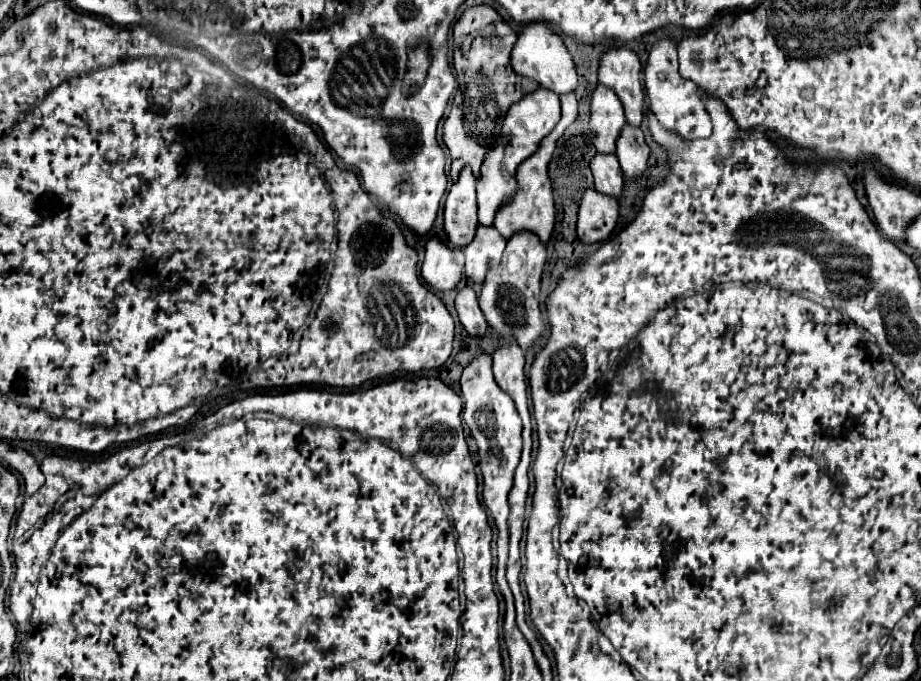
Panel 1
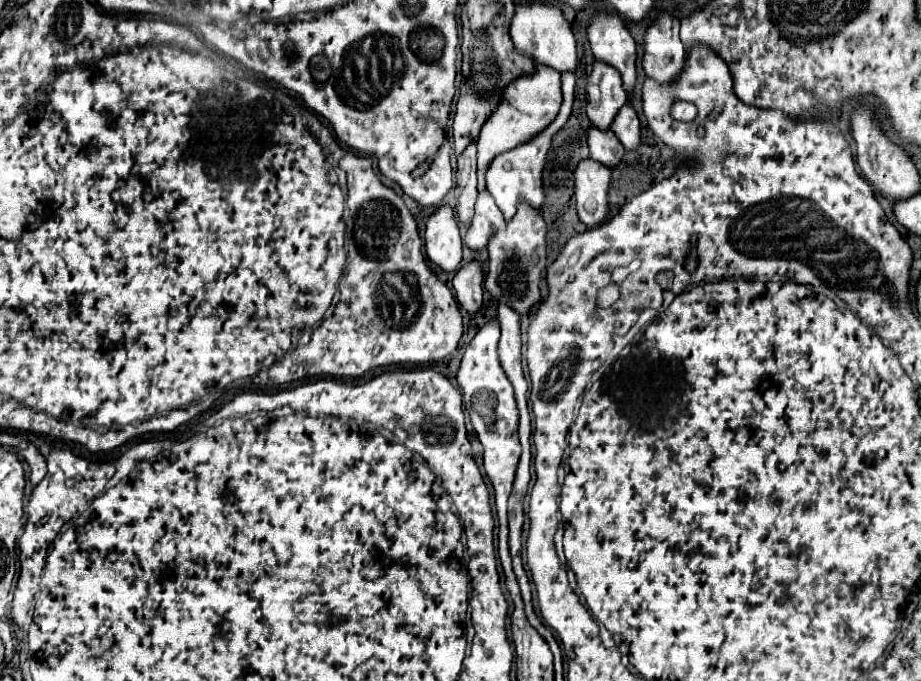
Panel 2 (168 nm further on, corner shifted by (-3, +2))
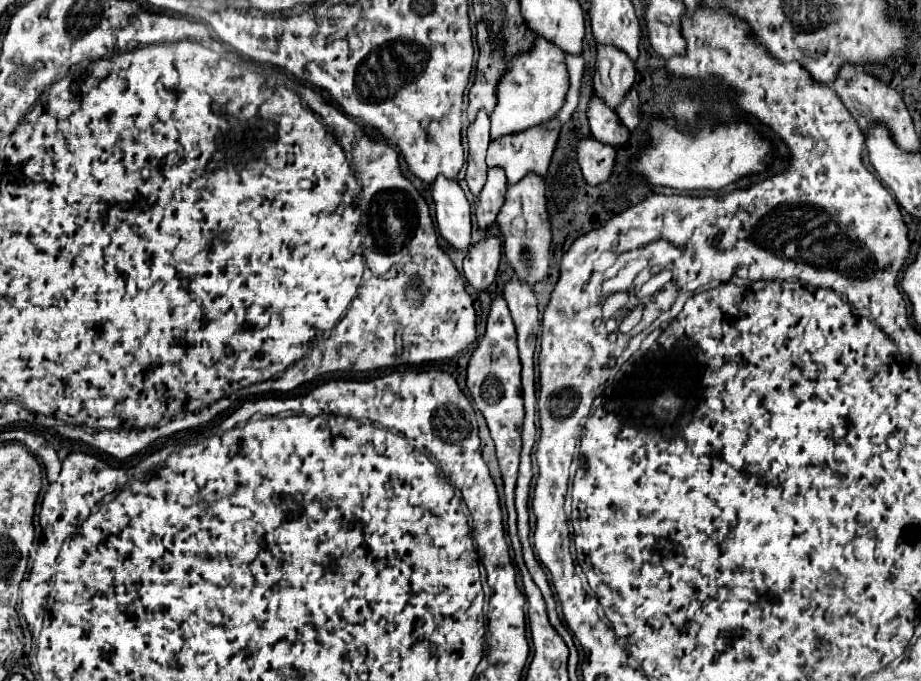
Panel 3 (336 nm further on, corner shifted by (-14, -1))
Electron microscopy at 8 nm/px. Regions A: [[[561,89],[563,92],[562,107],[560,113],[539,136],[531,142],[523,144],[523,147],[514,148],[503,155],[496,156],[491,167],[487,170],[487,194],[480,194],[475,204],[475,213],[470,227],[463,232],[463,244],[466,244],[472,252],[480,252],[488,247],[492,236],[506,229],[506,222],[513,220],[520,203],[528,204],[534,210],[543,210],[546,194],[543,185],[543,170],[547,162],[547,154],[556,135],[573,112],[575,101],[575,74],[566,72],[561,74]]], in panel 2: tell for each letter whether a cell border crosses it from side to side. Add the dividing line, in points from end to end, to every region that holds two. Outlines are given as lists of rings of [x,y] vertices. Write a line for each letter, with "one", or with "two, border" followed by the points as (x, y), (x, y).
A: two, border (487, 193), (492, 196), (495, 205), (506, 221)

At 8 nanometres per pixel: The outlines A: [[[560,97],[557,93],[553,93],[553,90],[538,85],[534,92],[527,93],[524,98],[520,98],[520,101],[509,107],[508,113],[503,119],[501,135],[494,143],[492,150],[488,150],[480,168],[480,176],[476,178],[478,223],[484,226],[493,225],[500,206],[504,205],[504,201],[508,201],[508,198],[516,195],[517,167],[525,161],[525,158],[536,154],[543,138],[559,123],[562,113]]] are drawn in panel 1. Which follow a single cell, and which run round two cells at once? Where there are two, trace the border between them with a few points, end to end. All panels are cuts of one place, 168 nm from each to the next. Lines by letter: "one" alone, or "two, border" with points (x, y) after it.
A: one

